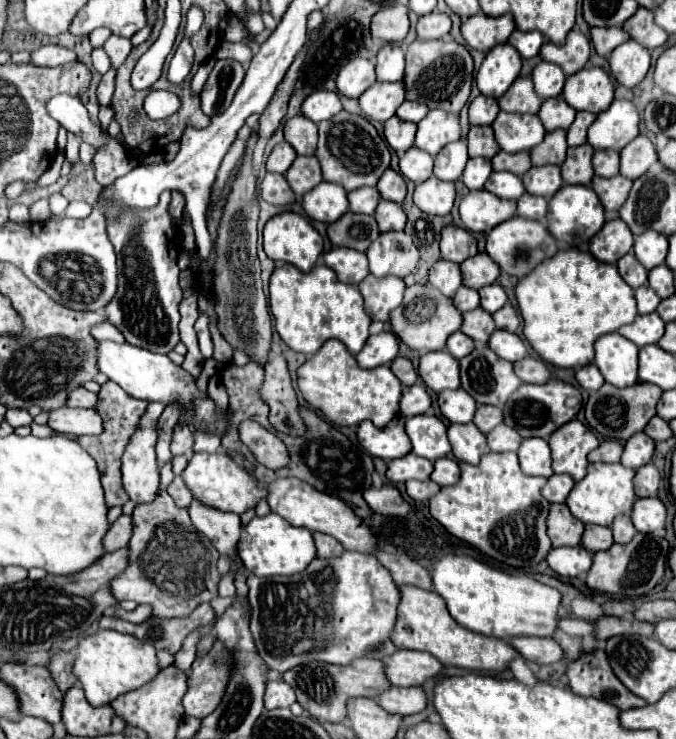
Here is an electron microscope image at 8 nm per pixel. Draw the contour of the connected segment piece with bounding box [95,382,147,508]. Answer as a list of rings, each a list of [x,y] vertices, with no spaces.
[[[107,382],[107,384],[101,386],[99,402],[97,402],[95,410],[103,418],[105,430],[99,436],[99,442],[101,442],[99,444],[101,446],[99,448],[101,450],[101,462],[97,462],[97,466],[99,466],[99,472],[101,472],[101,482],[103,482],[103,490],[105,490],[105,502],[107,502],[109,508],[123,506],[129,500],[127,492],[123,490],[123,484],[121,484],[121,454],[123,454],[129,438],[133,436],[139,418],[145,414],[145,408],[147,408],[147,402],[135,400],[135,398],[127,396],[123,390],[119,390],[119,386],[115,382]]]

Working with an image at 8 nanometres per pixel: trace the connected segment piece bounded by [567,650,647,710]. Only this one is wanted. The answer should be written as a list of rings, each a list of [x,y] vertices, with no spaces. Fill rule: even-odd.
[[[605,650],[595,652],[583,652],[577,662],[573,662],[567,670],[569,688],[579,696],[591,696],[605,700],[619,710],[629,708],[641,708],[647,702],[643,698],[637,698],[633,692],[629,692],[619,678],[613,674]]]

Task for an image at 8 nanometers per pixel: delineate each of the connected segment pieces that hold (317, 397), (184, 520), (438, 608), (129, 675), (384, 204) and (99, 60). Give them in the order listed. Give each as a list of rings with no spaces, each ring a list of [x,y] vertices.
[[[327,340],[313,356],[309,356],[297,370],[297,384],[303,398],[309,402],[311,408],[319,411],[329,422],[336,426],[359,425],[363,420],[371,420],[375,426],[385,426],[391,418],[399,414],[399,398],[401,398],[401,382],[391,372],[389,366],[379,366],[373,370],[365,370],[357,364],[355,356],[339,340]]]
[[[159,492],[153,502],[137,504],[133,510],[133,536],[129,542],[129,566],[111,582],[115,598],[149,604],[151,618],[185,618],[199,604],[217,598],[219,552],[205,534],[197,536],[187,508],[175,506],[167,492]]]
[[[401,586],[401,604],[395,630],[391,640],[397,648],[405,650],[425,650],[433,654],[445,666],[457,666],[465,670],[485,670],[485,672],[503,672],[509,668],[519,652],[505,640],[475,634],[463,626],[459,626],[451,614],[447,614],[447,606],[443,598],[435,592],[419,590],[415,586]]]
[[[99,630],[97,634],[81,640],[73,666],[73,672],[77,674],[91,706],[111,704],[117,696],[145,686],[159,670],[161,668],[155,656],[155,648],[151,644],[115,630]]]
[[[381,200],[377,210],[375,210],[375,220],[379,224],[381,232],[389,232],[389,230],[403,230],[405,228],[405,214],[401,204],[397,202],[389,202],[389,200]]]
[[[95,48],[95,50],[93,50],[93,66],[95,66],[95,70],[99,70],[101,74],[105,74],[105,72],[111,68],[111,60],[109,60],[109,56],[105,54],[103,48]]]

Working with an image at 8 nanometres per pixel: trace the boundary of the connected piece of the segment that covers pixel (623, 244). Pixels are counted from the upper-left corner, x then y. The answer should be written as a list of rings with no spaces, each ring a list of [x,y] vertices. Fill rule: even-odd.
[[[613,218],[603,224],[603,230],[595,234],[589,242],[591,254],[599,262],[615,264],[623,254],[627,254],[633,248],[633,234],[629,226],[621,218]]]

